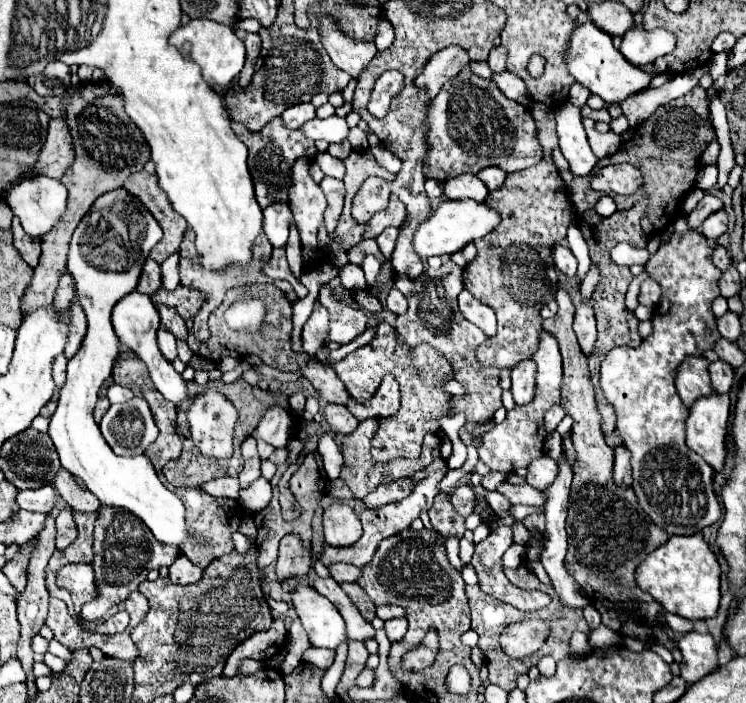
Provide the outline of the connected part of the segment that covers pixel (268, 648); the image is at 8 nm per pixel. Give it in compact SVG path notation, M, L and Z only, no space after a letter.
M276 618L270 630L256 632L250 638L246 638L242 644L238 644L238 648L234 648L234 652L224 664L224 676L234 676L238 670L238 662L242 658L268 660L276 656L284 648L284 644L286 644L286 628L284 628L284 622Z

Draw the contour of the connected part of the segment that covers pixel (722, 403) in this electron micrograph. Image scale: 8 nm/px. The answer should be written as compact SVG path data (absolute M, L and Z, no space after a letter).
M728 396L698 398L686 420L686 444L700 454L716 472L722 472L726 460L726 432L728 432L730 400Z

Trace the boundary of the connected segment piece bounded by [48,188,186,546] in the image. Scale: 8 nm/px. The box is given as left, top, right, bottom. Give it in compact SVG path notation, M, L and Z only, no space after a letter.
M124 188L102 194L74 230L68 250L68 272L74 278L78 300L86 312L88 330L76 356L68 362L68 378L60 390L60 404L52 416L48 434L58 450L62 468L80 478L102 504L120 506L134 512L152 530L156 540L178 546L186 540L182 502L160 482L150 458L144 454L130 458L116 456L92 416L98 390L110 376L112 364L120 352L118 336L112 330L110 312L120 298L136 290L148 252L160 242L160 238L162 228L156 218Z

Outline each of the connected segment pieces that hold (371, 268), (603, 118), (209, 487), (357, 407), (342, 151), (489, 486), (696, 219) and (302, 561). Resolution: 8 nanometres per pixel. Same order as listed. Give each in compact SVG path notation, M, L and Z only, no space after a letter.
M368 256L368 258L364 260L362 270L364 270L364 276L366 276L368 292L378 298L380 294L378 294L378 288L376 288L376 276L378 276L378 272L380 272L380 262L378 262L374 256Z
M584 106L584 108L582 108L582 114L584 114L584 116L588 116L588 118L592 118L594 122L609 123L610 120L612 120L606 108L602 108L602 110L592 110L592 108L588 108L588 106Z
M224 477L218 480L210 480L206 484L200 486L202 492L216 496L216 498L230 498L230 500L238 500L238 492L240 492L240 484L237 478Z
M386 374L382 378L382 384L378 388L378 392L374 394L374 398L366 404L358 404L354 398L348 400L348 410L358 418L358 420L366 420L366 418L386 418L392 416L394 412L398 412L400 406L400 390L398 390L398 382L394 380L392 374Z
M344 140L342 144L330 144L330 148L328 148L328 154L330 156L336 156L340 160L346 160L350 152L352 152L352 148L350 148L350 142L348 140Z
M490 472L488 476L484 476L484 478L482 478L482 482L480 482L480 484L482 484L482 488L484 488L484 490L492 492L492 490L496 490L496 488L498 488L498 484L500 484L504 478L506 478L506 474Z
M704 194L704 198L698 202L698 206L688 214L686 222L690 228L700 228L702 222L716 210L722 208L722 200L716 198L716 196L710 196L710 194Z
M288 534L280 540L280 554L276 564L280 580L288 576L306 576L310 572L310 564L312 564L312 554L308 548L302 546L300 536Z

